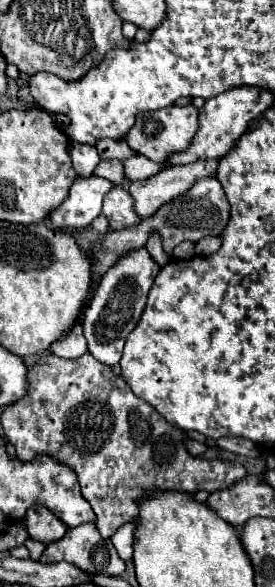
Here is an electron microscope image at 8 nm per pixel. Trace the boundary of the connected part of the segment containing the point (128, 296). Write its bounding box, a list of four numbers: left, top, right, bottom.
[83,249,159,367]

